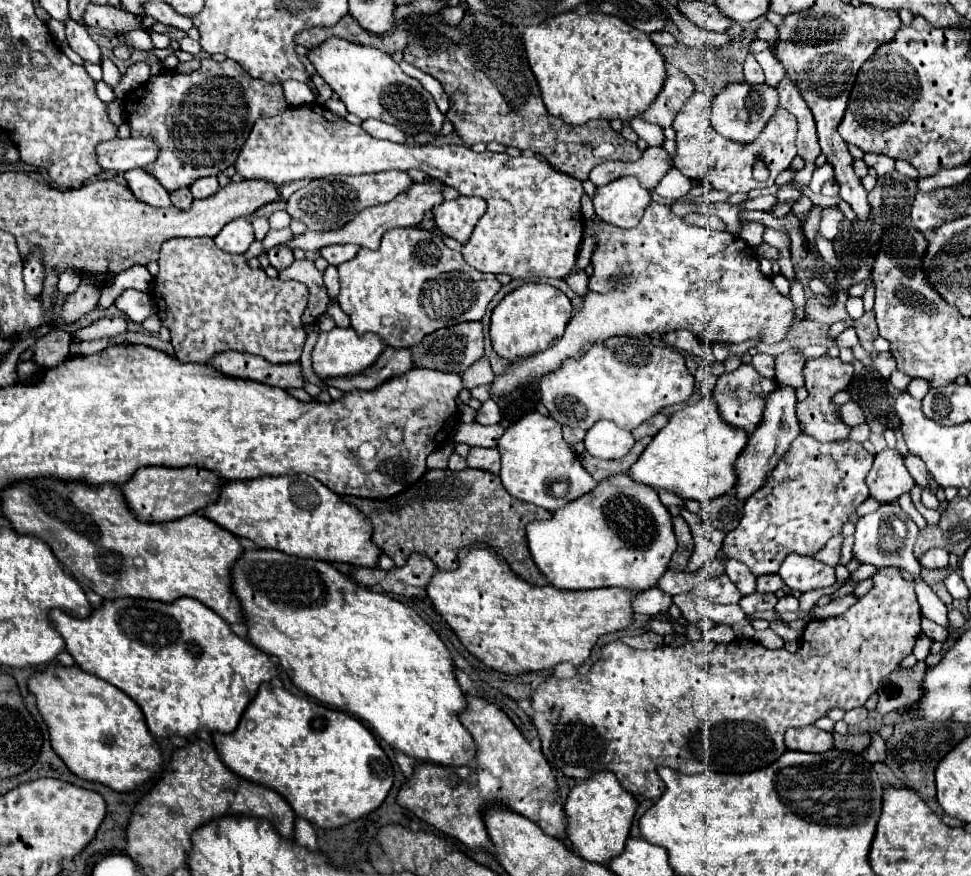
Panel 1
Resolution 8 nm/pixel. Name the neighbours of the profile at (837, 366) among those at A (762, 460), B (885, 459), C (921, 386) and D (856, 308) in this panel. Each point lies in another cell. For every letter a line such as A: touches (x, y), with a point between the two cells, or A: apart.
A: touches (797, 418)
B: apart
C: apart
D: apart

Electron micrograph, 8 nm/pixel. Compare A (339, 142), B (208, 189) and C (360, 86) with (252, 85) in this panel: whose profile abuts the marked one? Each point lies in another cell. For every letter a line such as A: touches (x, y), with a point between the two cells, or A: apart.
A: touches (251, 130)
B: touches (202, 177)
C: apart

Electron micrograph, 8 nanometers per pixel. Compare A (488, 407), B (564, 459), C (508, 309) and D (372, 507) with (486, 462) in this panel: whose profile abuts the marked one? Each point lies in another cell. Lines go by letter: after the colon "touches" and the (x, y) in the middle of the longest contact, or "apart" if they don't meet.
A: apart
B: touches (500, 460)
C: apart
D: touches (483, 469)

